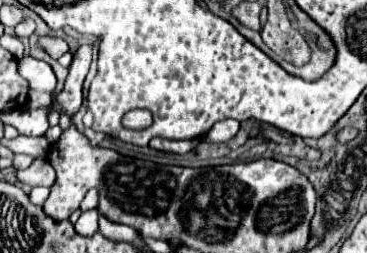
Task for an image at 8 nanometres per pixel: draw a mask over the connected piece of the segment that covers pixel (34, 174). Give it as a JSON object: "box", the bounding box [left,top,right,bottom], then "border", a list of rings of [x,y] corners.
{"box":[16,157,56,187],"border":[[[38,157],[38,159],[34,159],[34,163],[28,169],[16,171],[16,177],[18,177],[18,181],[22,181],[30,187],[36,187],[36,185],[50,187],[56,179],[56,175],[52,171],[52,165],[46,161],[46,157]]]}

